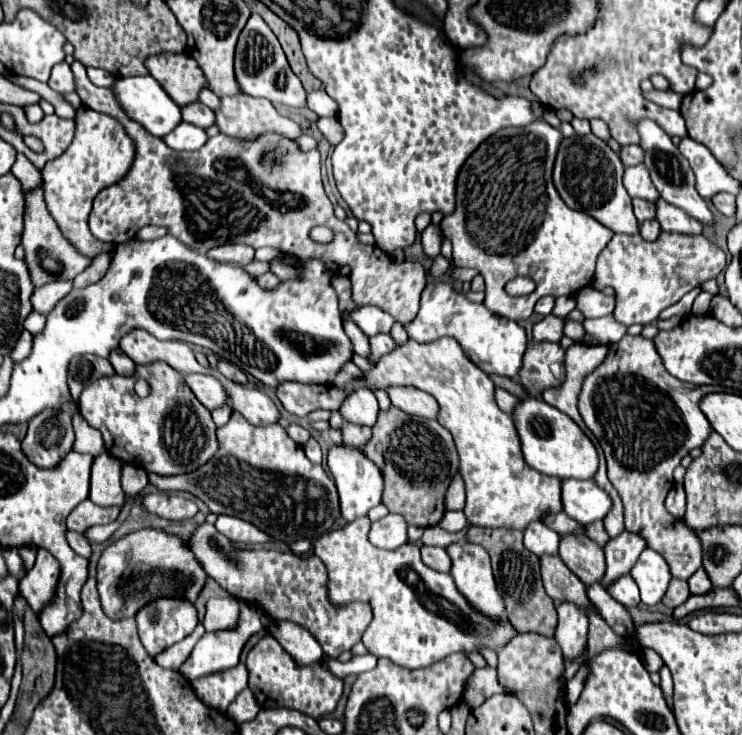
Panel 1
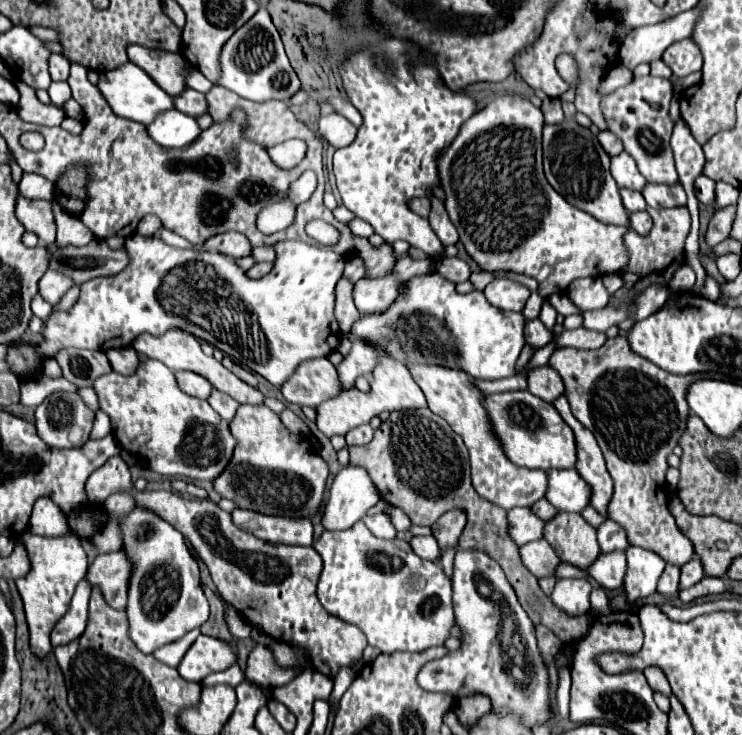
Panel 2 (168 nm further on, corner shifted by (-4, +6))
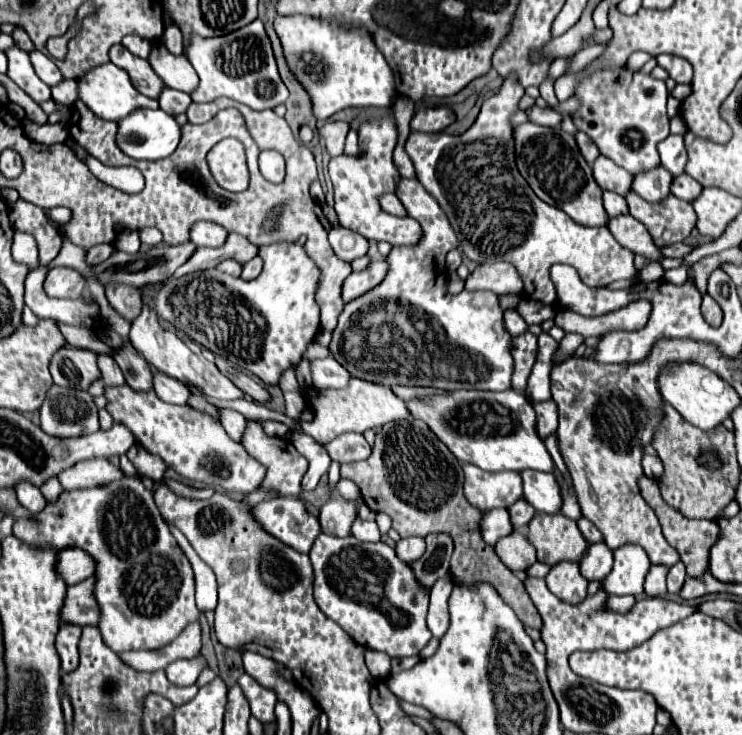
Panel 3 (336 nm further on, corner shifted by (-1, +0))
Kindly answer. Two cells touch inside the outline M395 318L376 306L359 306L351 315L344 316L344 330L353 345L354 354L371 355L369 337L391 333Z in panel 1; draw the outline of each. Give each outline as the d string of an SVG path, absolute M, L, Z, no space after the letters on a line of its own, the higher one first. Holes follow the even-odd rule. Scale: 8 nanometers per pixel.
M359 306L348 317L354 320L365 335L376 337L379 334L391 333L391 328L395 322L395 318L390 314L381 311L376 306Z
M344 316L343 326L352 342L354 354L368 358L371 355L369 336L365 335L362 329L354 323L354 320L348 316Z

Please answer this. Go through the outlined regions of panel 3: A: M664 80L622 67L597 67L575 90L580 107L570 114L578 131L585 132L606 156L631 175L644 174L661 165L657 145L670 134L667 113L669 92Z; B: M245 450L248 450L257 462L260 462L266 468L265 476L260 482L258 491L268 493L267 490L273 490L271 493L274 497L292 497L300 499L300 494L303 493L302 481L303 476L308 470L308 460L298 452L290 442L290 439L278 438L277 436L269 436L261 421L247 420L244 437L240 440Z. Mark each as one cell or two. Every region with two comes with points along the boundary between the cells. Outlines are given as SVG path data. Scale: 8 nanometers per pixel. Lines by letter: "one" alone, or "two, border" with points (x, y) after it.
A: one
B: one

